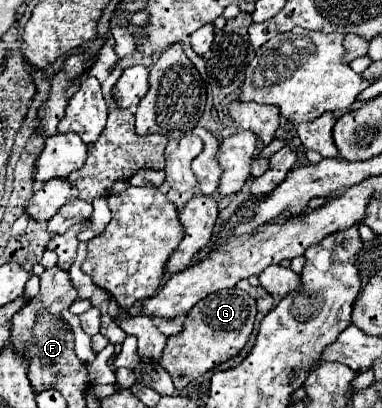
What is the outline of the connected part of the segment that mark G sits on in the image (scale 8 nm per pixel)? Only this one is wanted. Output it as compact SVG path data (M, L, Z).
M228 288L206 296L192 308L192 312L188 312L182 330L176 336L166 338L160 366L170 372L174 386L182 390L186 384L200 380L208 370L212 370L220 362L226 362L244 348L252 334L256 314L256 300L250 298L244 290Z

